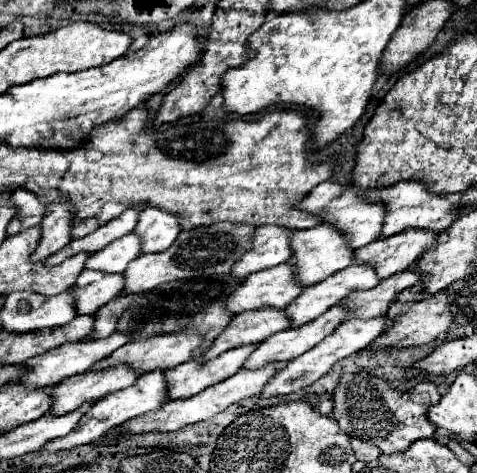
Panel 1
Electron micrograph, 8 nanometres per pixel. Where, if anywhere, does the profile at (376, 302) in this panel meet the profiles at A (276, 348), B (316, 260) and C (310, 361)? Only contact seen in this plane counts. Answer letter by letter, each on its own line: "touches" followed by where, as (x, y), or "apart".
A: touches (347, 308)
B: apart
C: touches (367, 318)

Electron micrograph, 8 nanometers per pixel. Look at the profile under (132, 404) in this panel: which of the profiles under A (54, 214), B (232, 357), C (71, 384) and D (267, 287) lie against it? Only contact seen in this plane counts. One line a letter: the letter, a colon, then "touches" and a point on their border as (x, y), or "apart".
A: apart
B: touches (167, 386)
C: touches (119, 390)
D: apart

